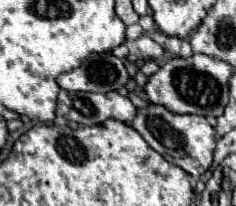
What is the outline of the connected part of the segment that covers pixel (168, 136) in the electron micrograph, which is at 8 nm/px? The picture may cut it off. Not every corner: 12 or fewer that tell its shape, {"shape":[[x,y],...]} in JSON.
{"shape":[[161,105],[131,127],[169,163],[199,177],[211,167],[215,131],[201,115]]}

